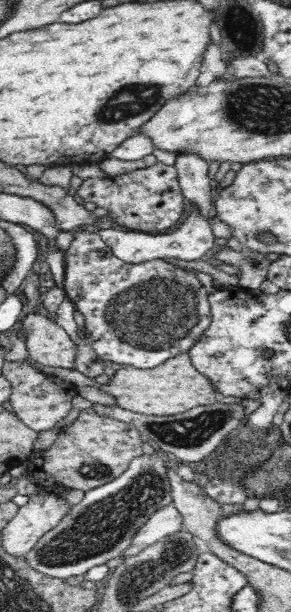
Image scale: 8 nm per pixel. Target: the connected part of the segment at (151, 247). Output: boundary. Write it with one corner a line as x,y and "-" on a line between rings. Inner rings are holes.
193,204
193,214
180,226
177,231
168,231
165,234
145,234
144,232
133,232
117,230
113,228
99,229
99,236
115,256
130,264
141,264
147,260
164,260
165,257
185,260
187,262
198,262
208,250
216,249
215,237
211,231
209,221
199,214

